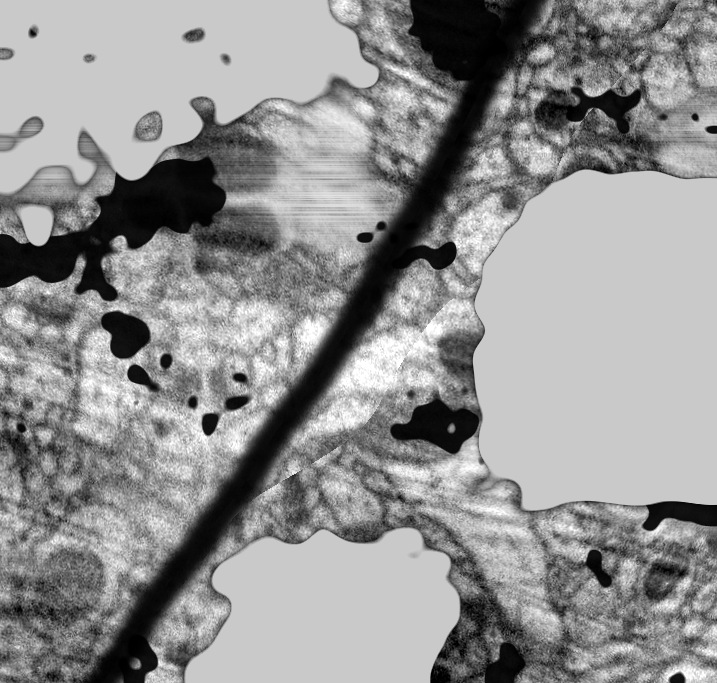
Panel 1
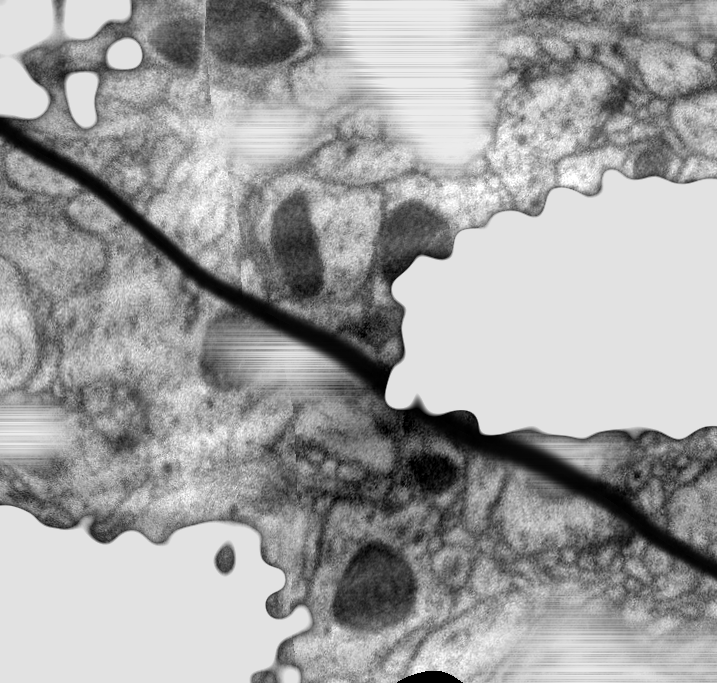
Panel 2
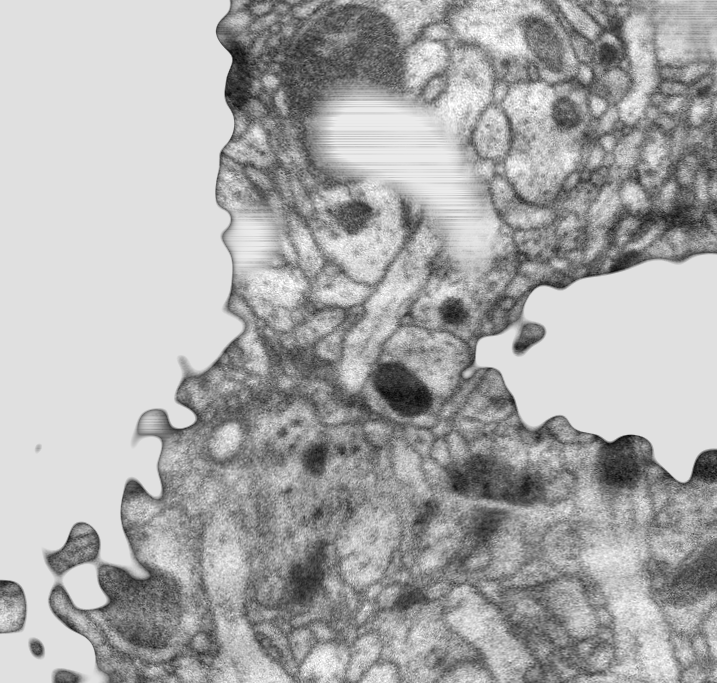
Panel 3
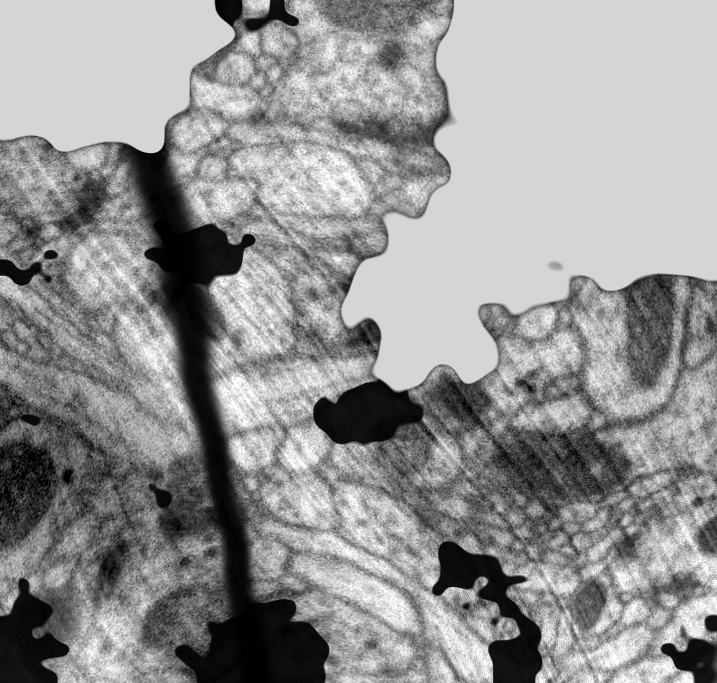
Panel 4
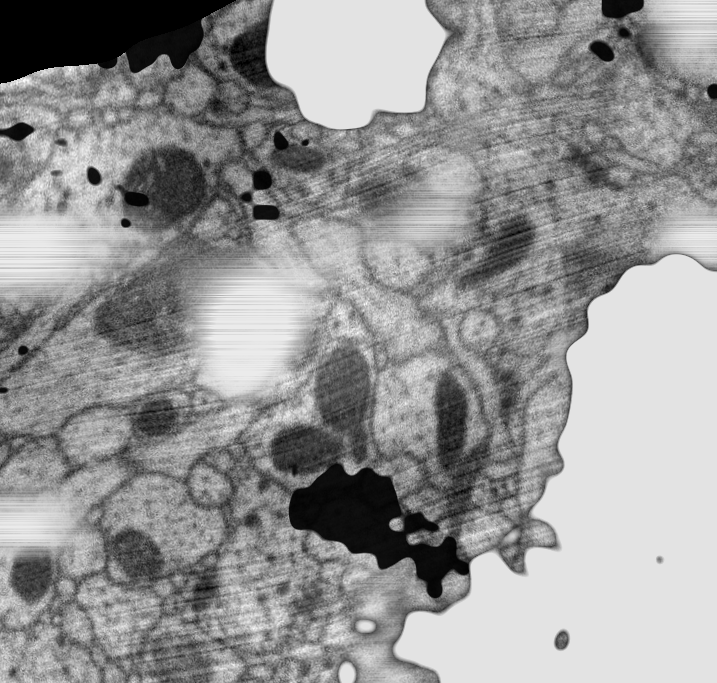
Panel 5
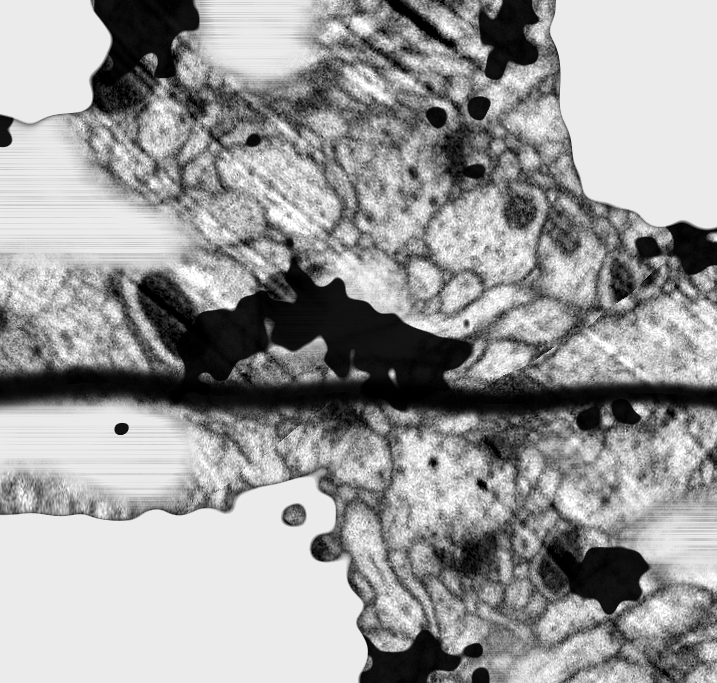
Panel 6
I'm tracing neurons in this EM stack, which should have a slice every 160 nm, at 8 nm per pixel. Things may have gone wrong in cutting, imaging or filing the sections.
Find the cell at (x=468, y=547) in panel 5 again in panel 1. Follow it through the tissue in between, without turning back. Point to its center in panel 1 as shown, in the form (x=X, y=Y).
(x=291, y=137)

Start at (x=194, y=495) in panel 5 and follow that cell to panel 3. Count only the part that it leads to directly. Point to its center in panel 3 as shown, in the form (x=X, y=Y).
(x=493, y=133)

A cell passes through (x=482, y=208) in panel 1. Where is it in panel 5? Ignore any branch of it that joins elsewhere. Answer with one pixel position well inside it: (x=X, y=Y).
(x=152, y=527)

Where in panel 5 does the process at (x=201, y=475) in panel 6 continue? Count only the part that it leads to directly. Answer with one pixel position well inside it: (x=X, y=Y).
(x=452, y=173)

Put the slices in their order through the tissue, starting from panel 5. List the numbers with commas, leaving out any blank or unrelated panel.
5, 2, 6, 3, 4, 1

